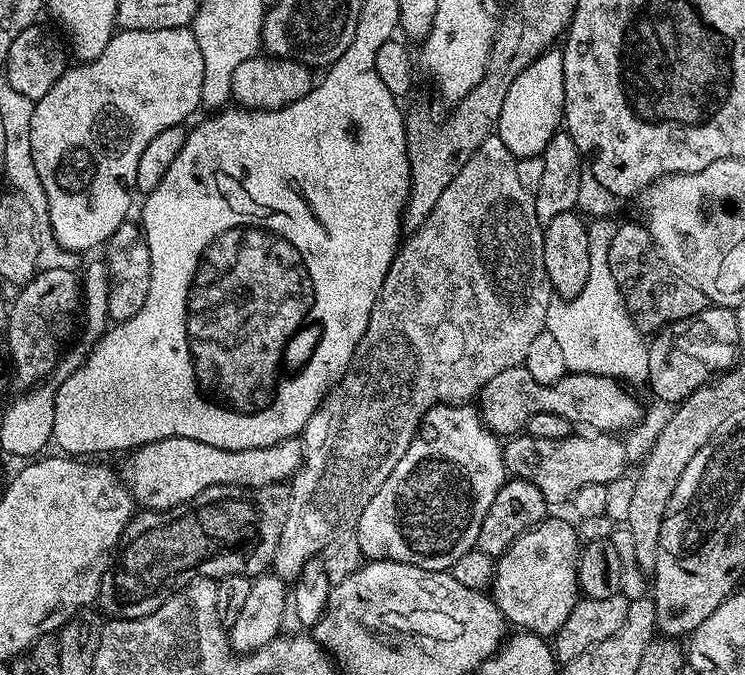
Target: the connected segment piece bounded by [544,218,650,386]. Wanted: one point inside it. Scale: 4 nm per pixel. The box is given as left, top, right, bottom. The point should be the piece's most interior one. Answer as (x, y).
(597, 336)

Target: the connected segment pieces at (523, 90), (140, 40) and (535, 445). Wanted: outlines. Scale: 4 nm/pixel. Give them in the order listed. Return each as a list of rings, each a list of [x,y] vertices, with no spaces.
[[[553,46],[548,51],[538,57],[538,59],[526,66],[526,70],[522,70],[522,74],[518,74],[518,78],[514,78],[514,86],[510,86],[510,94],[506,94],[506,102],[502,106],[502,114],[498,125],[498,135],[502,138],[502,142],[506,142],[506,150],[510,150],[510,154],[517,158],[530,158],[544,153],[546,146],[550,142],[550,138],[554,138],[554,134],[561,127],[564,119],[564,54],[559,47]]]
[[[191,27],[175,28],[174,30],[120,30],[113,35],[112,40],[98,54],[98,58],[76,62],[65,67],[62,78],[50,86],[47,94],[36,101],[34,106],[34,118],[30,122],[30,150],[34,154],[34,170],[38,170],[38,178],[42,178],[42,190],[46,190],[48,199],[47,223],[52,223],[52,232],[60,243],[61,249],[73,254],[81,254],[87,248],[99,249],[108,243],[108,239],[114,234],[114,230],[129,219],[128,211],[132,208],[132,196],[136,187],[136,175],[138,174],[138,162],[146,151],[146,146],[156,135],[162,134],[162,130],[170,130],[170,126],[178,126],[187,121],[187,116],[192,116],[196,108],[201,107],[202,78],[204,77],[204,63],[202,62],[202,50],[198,50],[198,42],[194,38]]]
[[[517,434],[508,440],[512,445],[512,452],[503,452],[504,467],[515,479],[538,486],[538,490],[542,490],[552,506],[562,503],[563,500],[564,503],[571,501],[573,494],[590,482],[615,485],[614,482],[623,474],[624,467],[629,467],[630,464],[625,441],[612,434],[588,436],[573,434],[561,440],[551,440]]]

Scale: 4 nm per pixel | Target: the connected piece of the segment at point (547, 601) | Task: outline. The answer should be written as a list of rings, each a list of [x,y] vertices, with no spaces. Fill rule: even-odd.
[[[546,518],[542,523],[535,524],[505,550],[503,556],[495,561],[495,575],[492,576],[490,585],[490,595],[509,625],[517,624],[517,629],[534,632],[545,638],[555,637],[556,631],[562,626],[562,622],[566,622],[570,610],[574,610],[577,600],[582,596],[578,574],[582,541],[577,525],[552,519]]]

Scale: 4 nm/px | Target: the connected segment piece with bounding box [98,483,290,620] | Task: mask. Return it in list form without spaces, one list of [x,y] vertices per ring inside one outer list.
[[[282,483],[261,488],[210,486],[210,490],[202,490],[202,494],[190,498],[190,502],[185,504],[163,510],[144,510],[133,515],[120,538],[118,559],[100,587],[98,604],[104,607],[103,615],[114,620],[142,618],[154,614],[162,602],[192,580],[234,575],[255,578],[261,575],[272,563],[289,510],[290,487]]]

